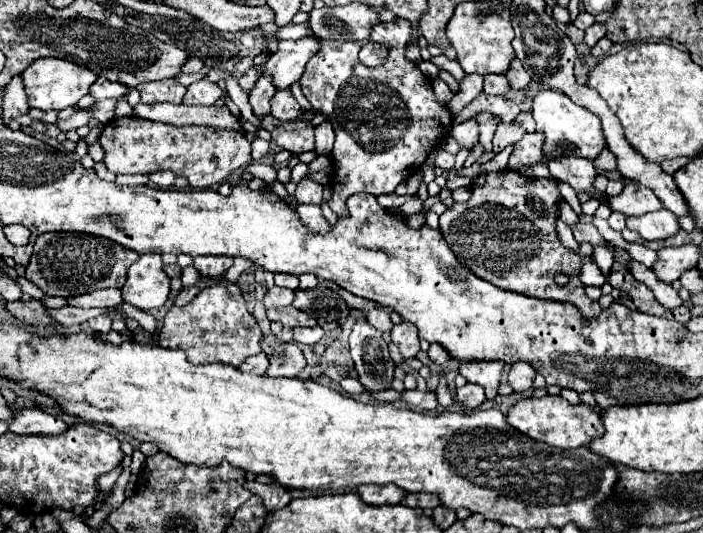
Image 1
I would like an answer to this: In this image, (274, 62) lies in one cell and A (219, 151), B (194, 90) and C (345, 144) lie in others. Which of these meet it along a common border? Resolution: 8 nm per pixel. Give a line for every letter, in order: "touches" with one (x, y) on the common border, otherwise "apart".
A: apart
B: apart
C: touches (309, 59)

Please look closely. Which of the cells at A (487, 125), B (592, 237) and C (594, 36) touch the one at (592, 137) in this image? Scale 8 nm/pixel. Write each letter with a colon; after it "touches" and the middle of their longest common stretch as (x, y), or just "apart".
A: apart
B: apart
C: apart

